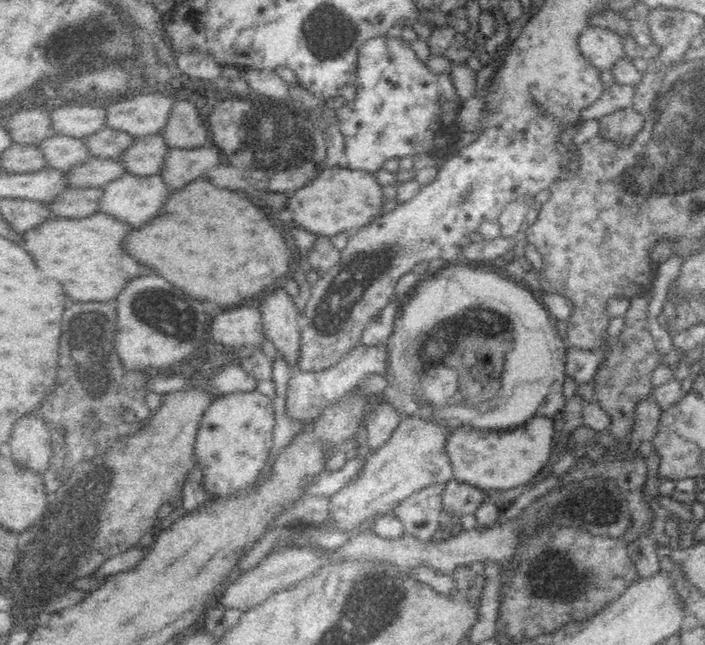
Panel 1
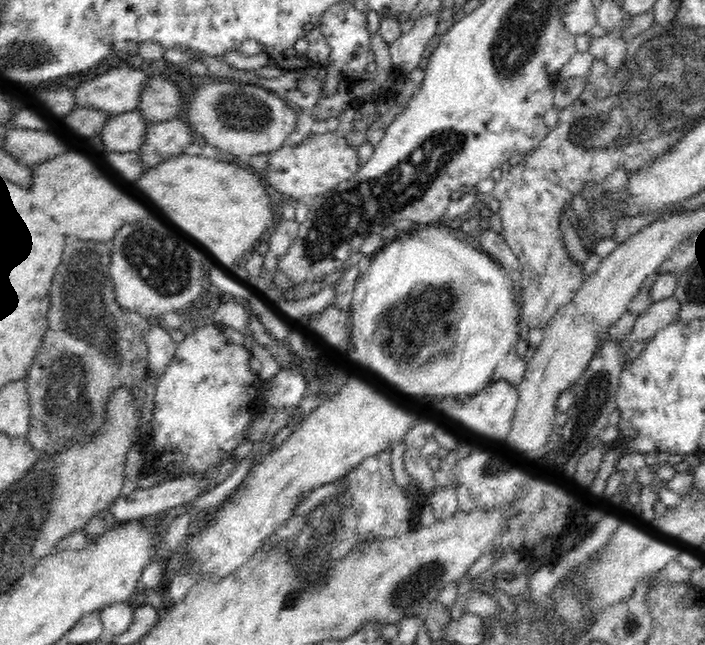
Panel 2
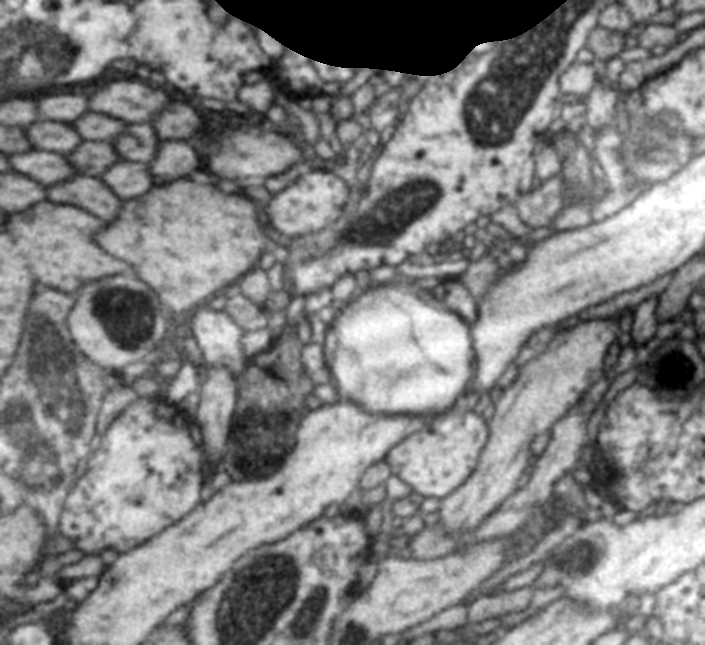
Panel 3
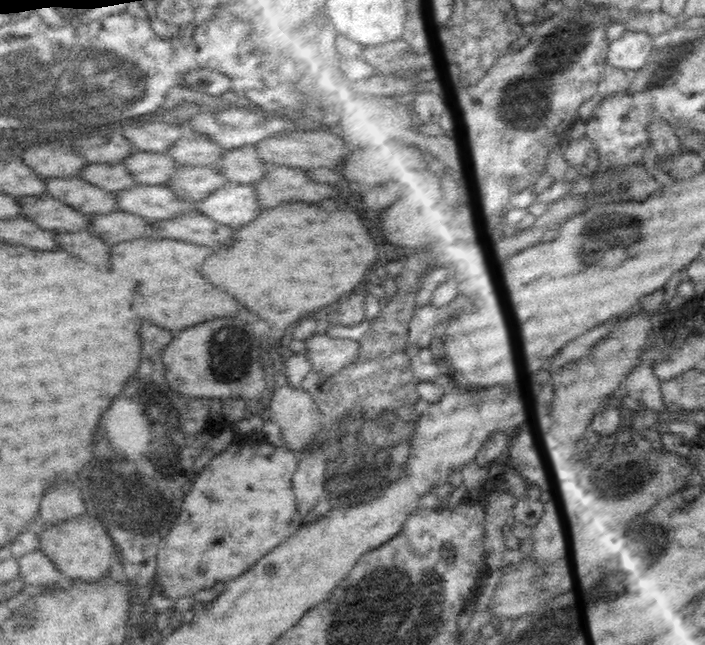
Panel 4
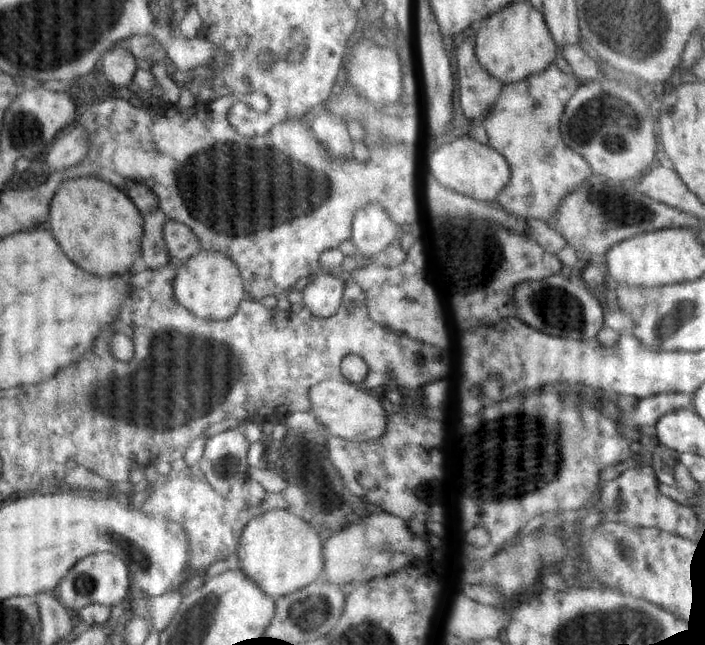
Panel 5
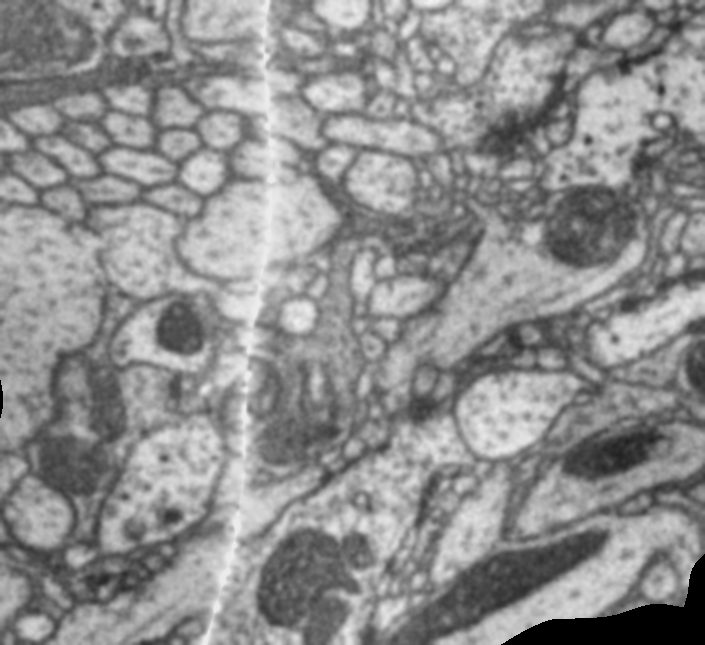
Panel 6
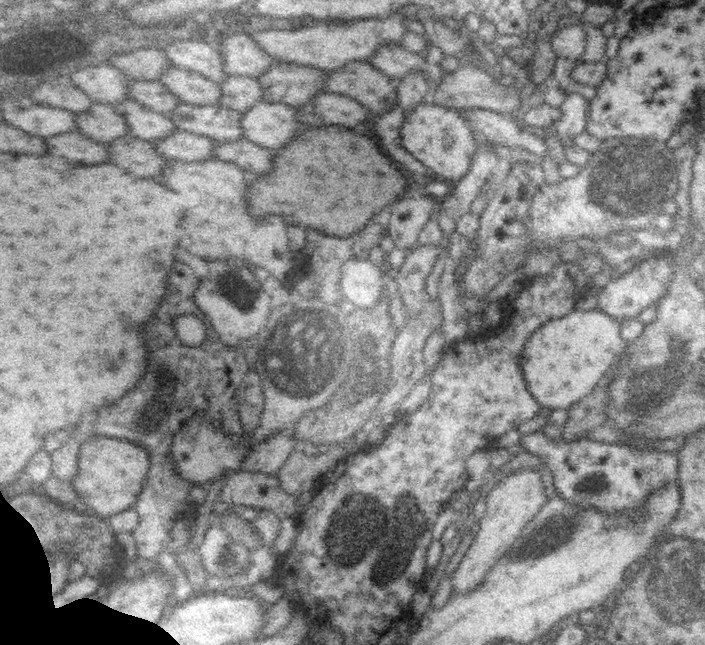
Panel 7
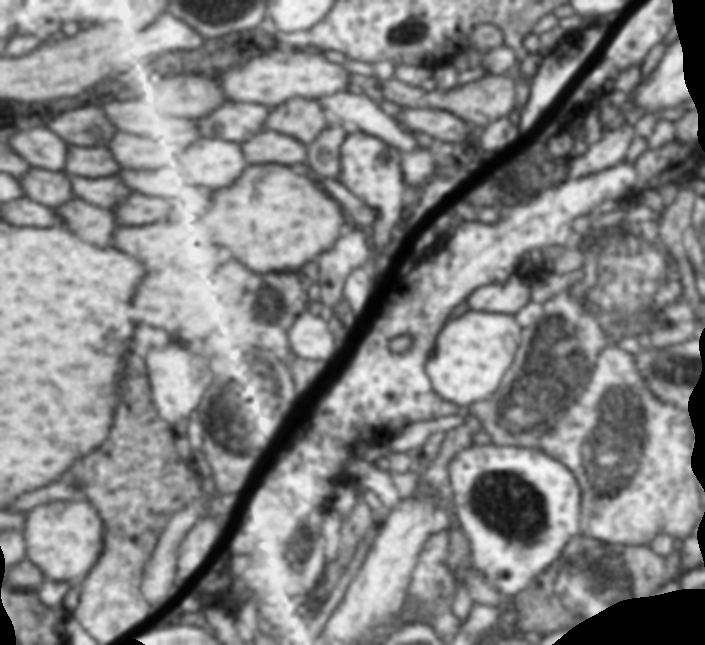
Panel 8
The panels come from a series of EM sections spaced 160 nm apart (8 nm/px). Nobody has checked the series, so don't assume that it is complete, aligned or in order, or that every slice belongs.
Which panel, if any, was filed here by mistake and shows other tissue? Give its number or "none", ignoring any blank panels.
5

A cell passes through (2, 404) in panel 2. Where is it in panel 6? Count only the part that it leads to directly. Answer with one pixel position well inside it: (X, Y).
(11, 469)

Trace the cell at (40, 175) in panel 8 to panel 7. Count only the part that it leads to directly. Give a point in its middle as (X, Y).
(102, 124)

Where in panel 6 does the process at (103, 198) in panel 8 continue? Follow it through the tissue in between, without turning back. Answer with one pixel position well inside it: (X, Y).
(80, 164)

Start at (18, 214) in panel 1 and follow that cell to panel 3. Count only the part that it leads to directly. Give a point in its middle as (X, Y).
(14, 193)

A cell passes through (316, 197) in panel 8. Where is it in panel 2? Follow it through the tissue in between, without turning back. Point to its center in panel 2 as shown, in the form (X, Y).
(199, 217)

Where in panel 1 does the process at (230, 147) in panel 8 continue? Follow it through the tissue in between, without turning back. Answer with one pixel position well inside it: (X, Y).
(135, 200)

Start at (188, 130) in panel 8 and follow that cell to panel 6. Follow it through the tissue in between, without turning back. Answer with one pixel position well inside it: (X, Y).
(177, 145)

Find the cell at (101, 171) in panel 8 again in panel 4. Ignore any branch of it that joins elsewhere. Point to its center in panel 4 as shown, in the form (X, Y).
(115, 178)

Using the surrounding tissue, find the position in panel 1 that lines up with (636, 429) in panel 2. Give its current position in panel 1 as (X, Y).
(679, 455)

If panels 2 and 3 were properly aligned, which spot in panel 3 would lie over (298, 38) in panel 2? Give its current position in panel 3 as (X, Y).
(291, 71)

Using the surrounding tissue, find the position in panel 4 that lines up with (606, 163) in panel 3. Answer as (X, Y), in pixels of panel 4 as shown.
(654, 140)

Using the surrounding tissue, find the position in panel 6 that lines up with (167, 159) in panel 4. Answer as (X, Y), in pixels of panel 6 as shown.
(125, 120)

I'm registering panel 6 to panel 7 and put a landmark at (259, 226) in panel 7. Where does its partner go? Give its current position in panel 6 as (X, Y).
(210, 277)

